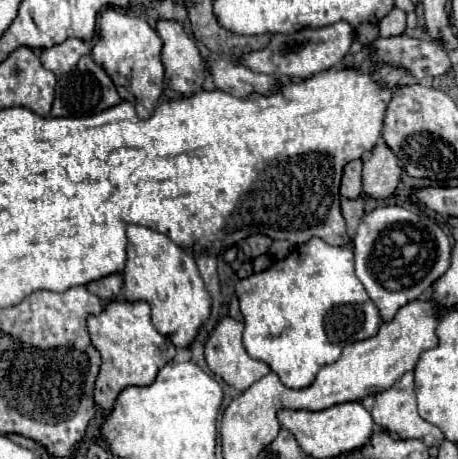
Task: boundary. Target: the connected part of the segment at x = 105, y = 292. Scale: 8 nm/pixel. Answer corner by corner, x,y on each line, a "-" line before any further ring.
111,274
111,276
105,276
101,280
89,282
87,290
93,292
103,302
117,300
121,296
121,290
123,290
123,276
121,274

